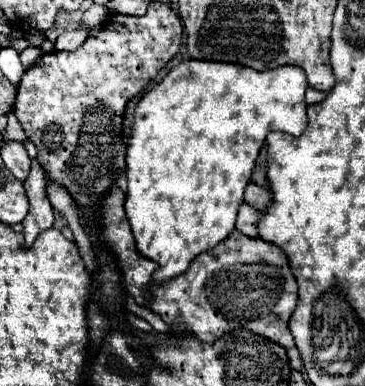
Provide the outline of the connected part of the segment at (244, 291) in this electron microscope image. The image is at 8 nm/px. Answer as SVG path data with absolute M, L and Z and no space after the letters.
M113 187L103 203L103 239L117 253L125 275L125 289L139 305L155 311L175 331L191 333L205 343L213 343L223 333L241 325L287 349L295 347L289 317L297 305L297 281L287 255L277 245L233 231L211 251L197 255L185 273L163 283L153 283L153 273L159 265L139 255L123 203L125 193Z

